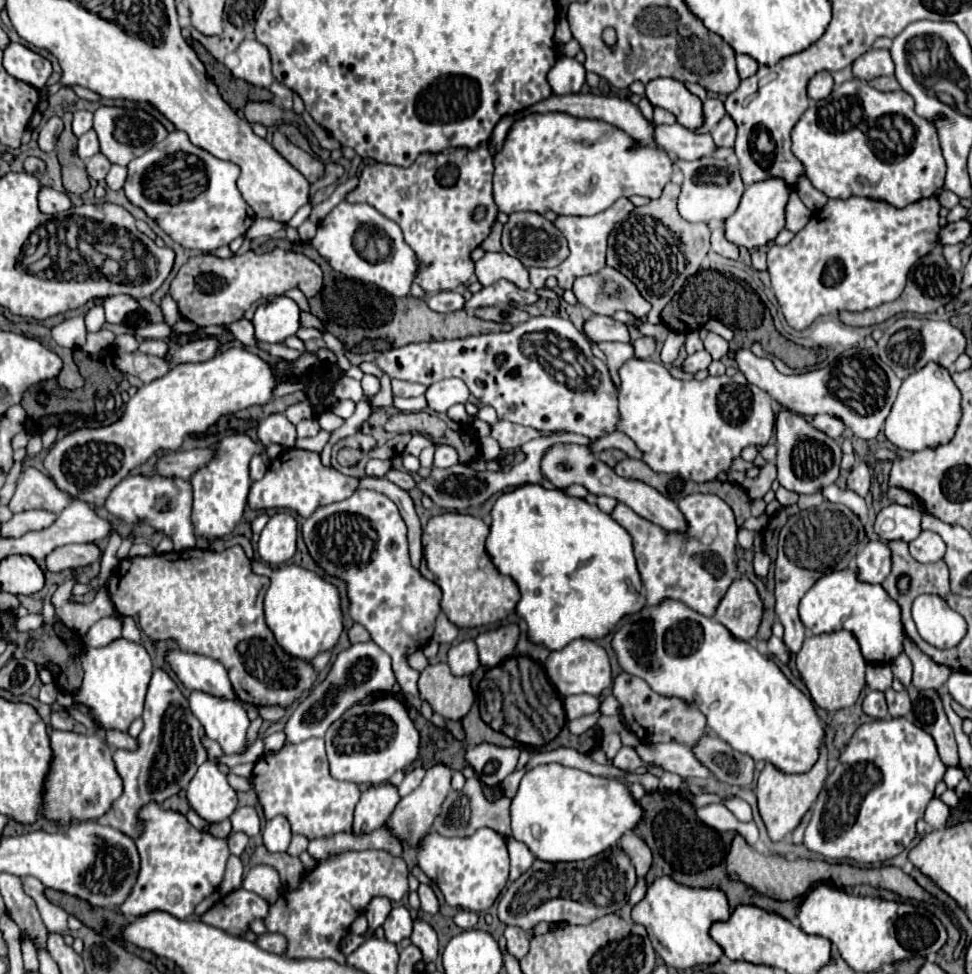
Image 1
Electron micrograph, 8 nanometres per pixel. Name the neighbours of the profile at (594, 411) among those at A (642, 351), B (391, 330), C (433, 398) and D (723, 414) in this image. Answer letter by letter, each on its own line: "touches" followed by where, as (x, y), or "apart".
A: apart
B: touches (450, 339)
C: touches (452, 377)
D: touches (618, 408)

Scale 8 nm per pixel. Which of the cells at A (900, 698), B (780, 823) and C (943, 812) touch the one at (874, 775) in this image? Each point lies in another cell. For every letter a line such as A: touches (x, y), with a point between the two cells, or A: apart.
A: touches (899, 717)
B: touches (819, 793)
C: touches (926, 807)

